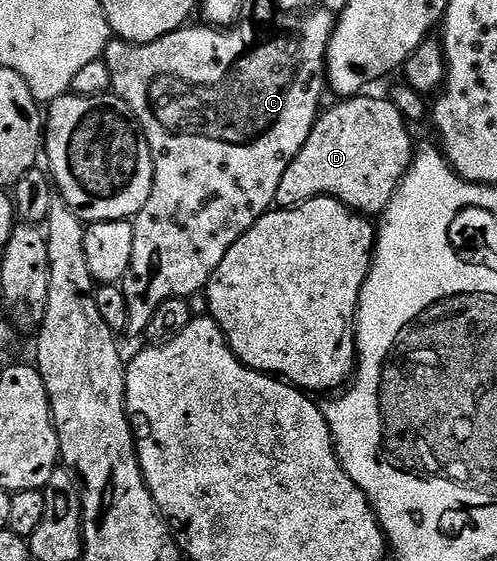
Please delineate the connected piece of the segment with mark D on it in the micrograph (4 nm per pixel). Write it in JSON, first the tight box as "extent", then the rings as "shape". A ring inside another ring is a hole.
{"extent":[276,93,413,217],"shape":[[[360,93],[354,97],[344,98],[336,102],[339,103],[336,107],[331,107],[328,111],[326,108],[315,120],[305,145],[301,145],[289,169],[285,169],[281,185],[277,185],[276,208],[298,207],[300,203],[308,203],[310,199],[326,197],[345,204],[364,217],[382,216],[393,193],[399,187],[399,182],[411,168],[413,142],[411,143],[411,135],[407,132],[409,130],[407,120],[395,108],[390,98],[370,99],[369,96],[370,94]]]}

